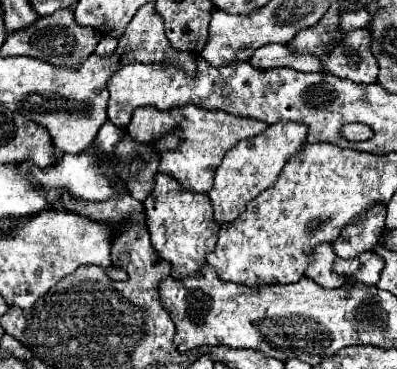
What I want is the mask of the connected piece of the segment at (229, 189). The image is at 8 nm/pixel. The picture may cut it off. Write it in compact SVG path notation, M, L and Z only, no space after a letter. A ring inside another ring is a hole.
M275 123L269 125L265 133L251 139L243 139L237 147L233 147L233 151L229 151L225 155L225 161L217 167L213 189L208 193L215 209L215 221L223 225L237 219L251 199L255 199L261 191L273 187L283 165L293 155L303 151L305 145L307 145L307 127L299 123Z

